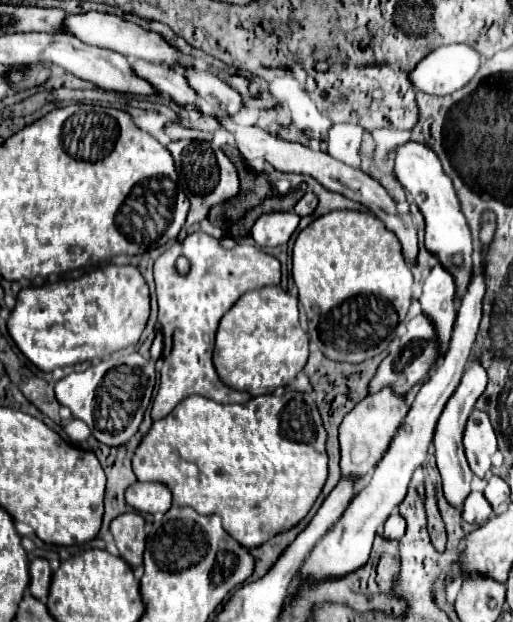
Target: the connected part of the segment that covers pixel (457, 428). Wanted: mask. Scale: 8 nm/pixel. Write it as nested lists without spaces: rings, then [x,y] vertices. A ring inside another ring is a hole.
[[[470,361],[470,369],[468,373],[462,377],[462,383],[458,385],[458,389],[454,391],[454,395],[450,397],[450,401],[446,403],[438,425],[436,425],[436,435],[434,435],[434,447],[436,447],[436,465],[442,477],[442,489],[444,489],[444,497],[448,499],[448,503],[452,507],[462,507],[466,495],[470,493],[470,483],[472,483],[472,471],[468,467],[466,455],[464,455],[464,447],[462,447],[462,433],[468,421],[468,415],[474,409],[476,399],[482,395],[482,391],[486,389],[486,371],[480,367],[480,363]]]

